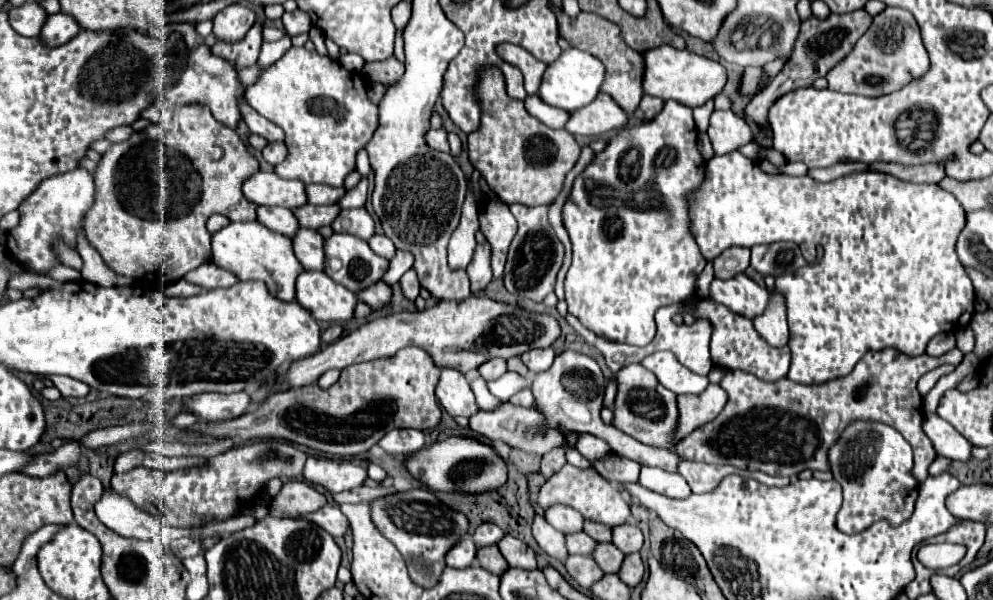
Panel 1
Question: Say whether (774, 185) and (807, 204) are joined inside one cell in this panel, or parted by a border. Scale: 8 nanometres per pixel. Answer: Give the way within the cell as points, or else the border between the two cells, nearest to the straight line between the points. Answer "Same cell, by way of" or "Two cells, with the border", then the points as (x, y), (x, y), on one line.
Same cell, by way of (779, 205)

